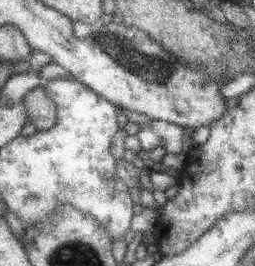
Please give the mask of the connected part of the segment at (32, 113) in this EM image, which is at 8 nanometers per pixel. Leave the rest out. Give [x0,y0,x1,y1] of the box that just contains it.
[22,85,56,131]

